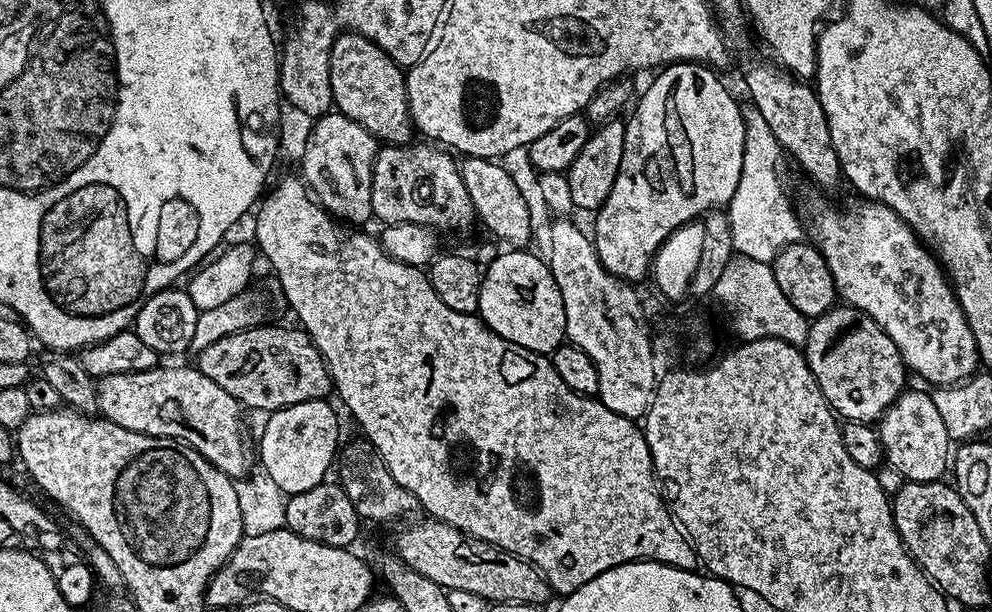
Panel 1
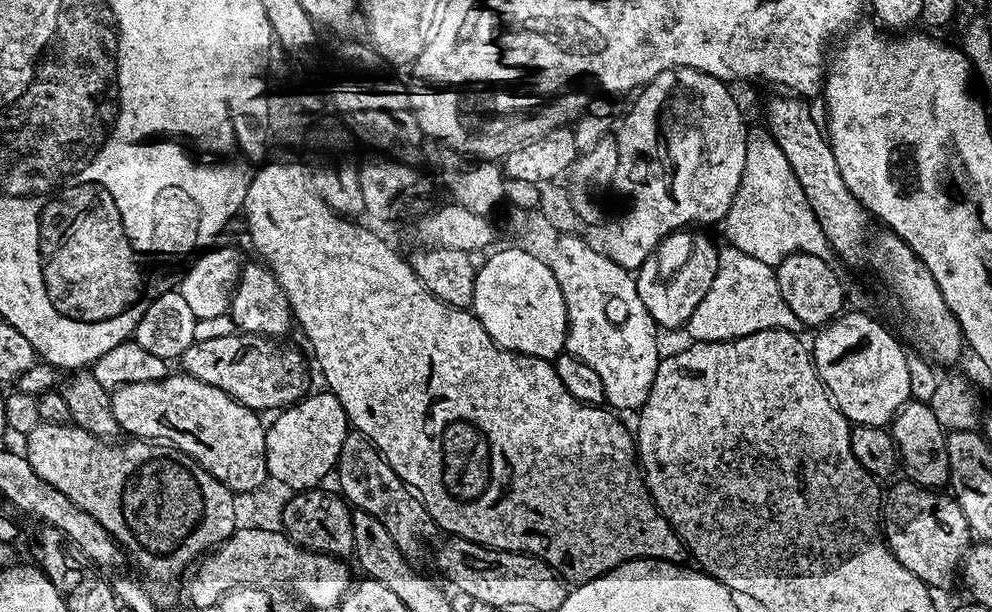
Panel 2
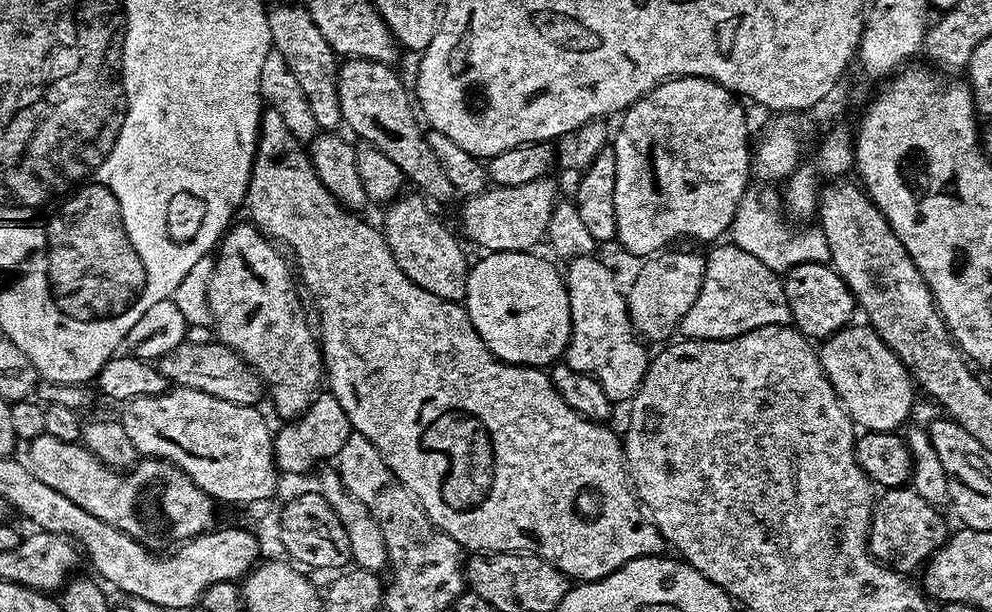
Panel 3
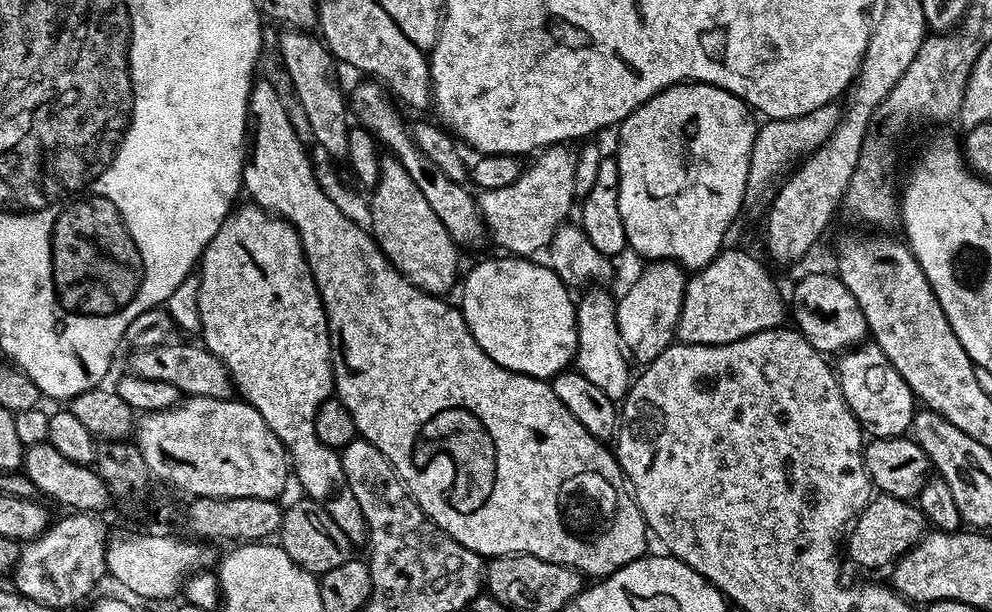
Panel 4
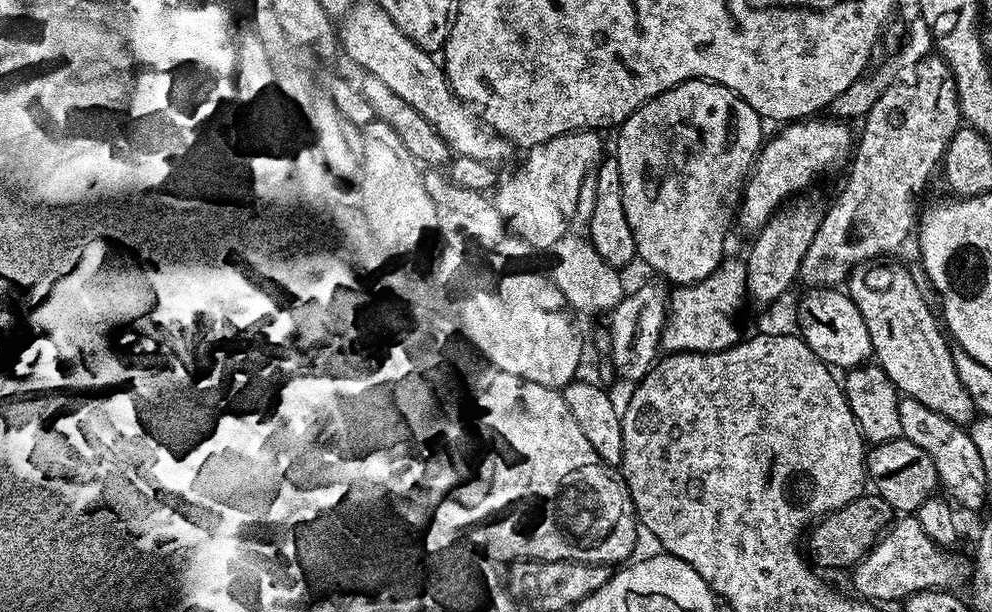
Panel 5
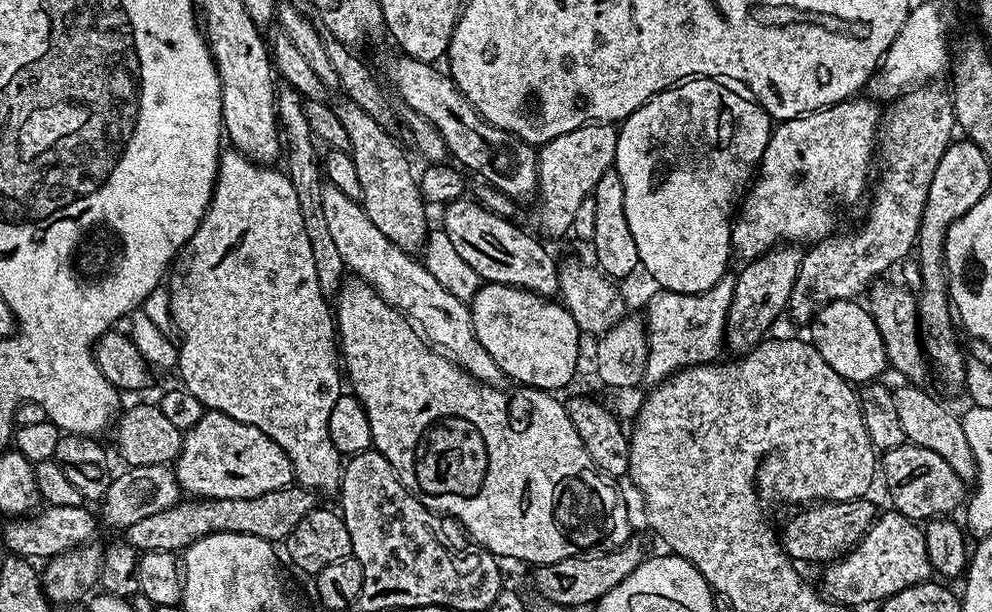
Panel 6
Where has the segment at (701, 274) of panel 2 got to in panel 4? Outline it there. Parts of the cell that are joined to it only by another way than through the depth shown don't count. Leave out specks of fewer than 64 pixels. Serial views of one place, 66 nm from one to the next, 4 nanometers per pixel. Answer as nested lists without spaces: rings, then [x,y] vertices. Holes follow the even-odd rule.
[[[654,260],[645,263],[642,276],[627,292],[626,297],[616,300],[616,317],[620,341],[637,365],[649,364],[662,350],[673,343],[682,314],[684,292],[689,277],[685,269],[675,260]],[[685,275],[685,276],[684,276]],[[637,360],[637,361],[636,361]]]

